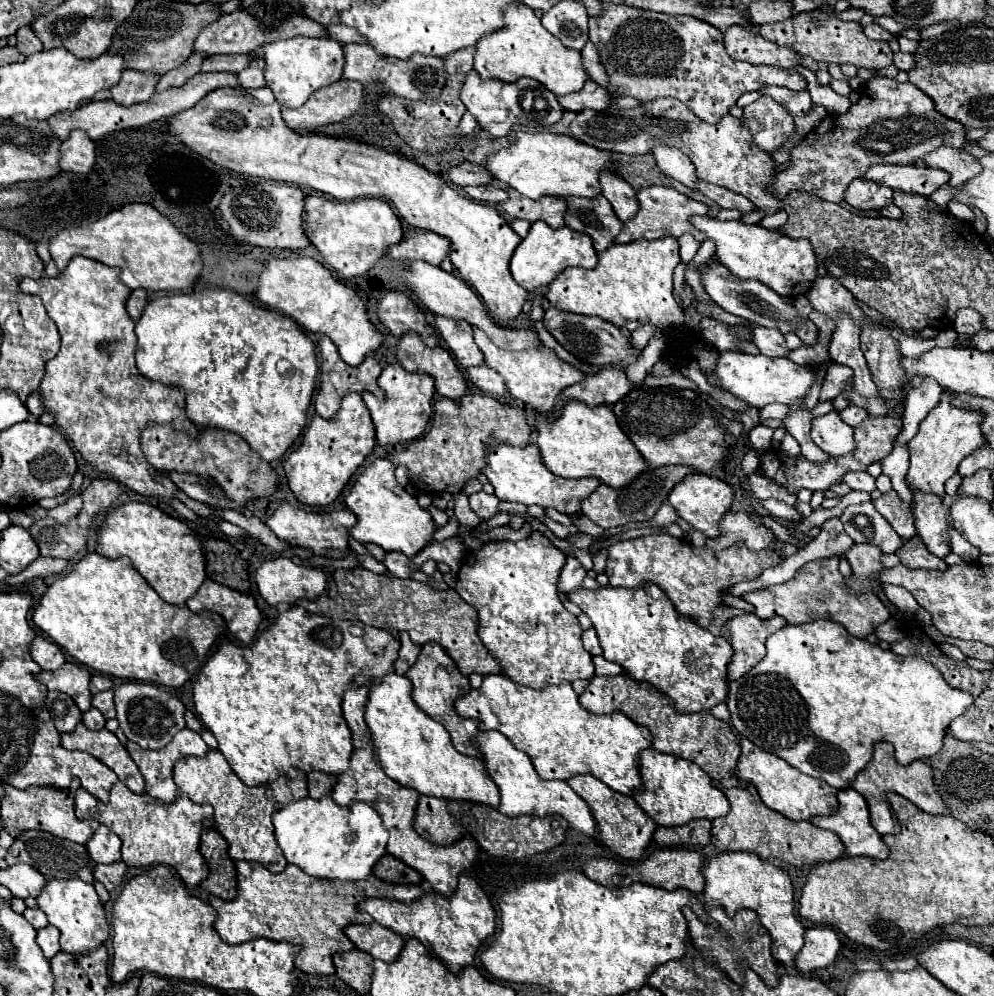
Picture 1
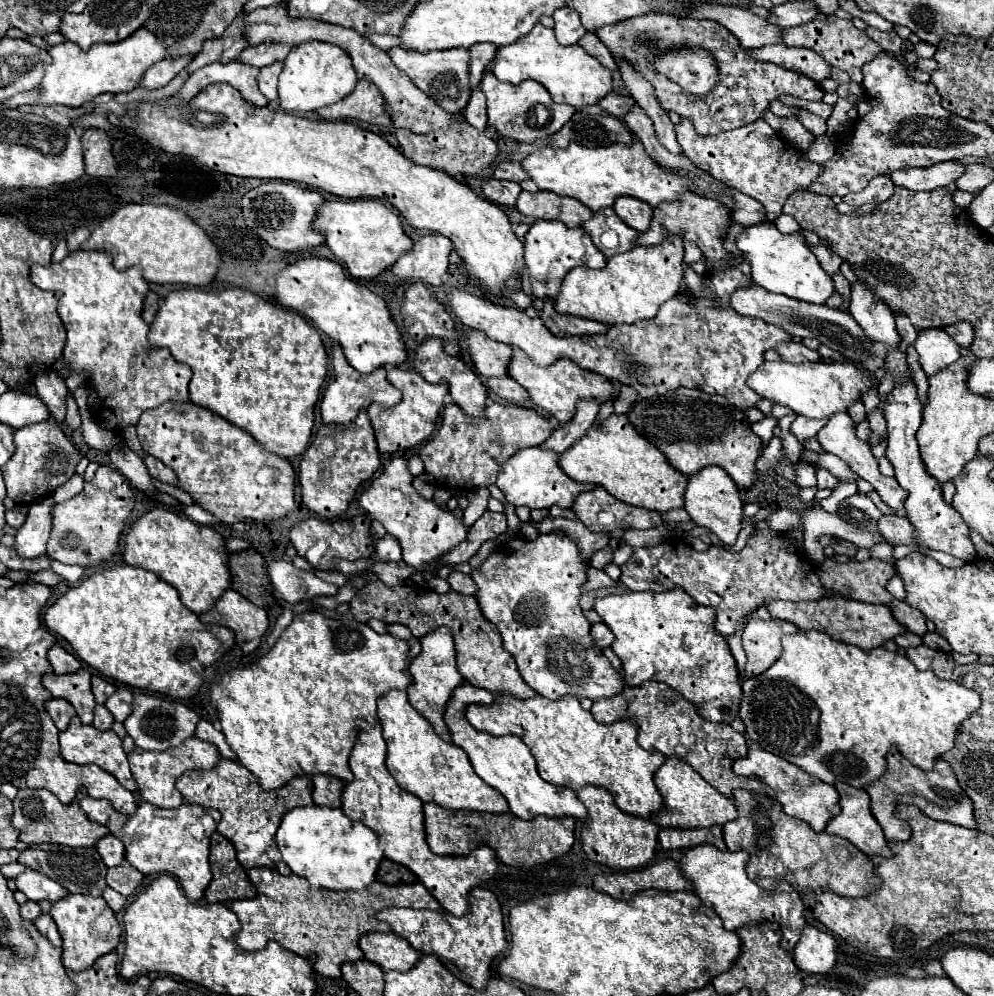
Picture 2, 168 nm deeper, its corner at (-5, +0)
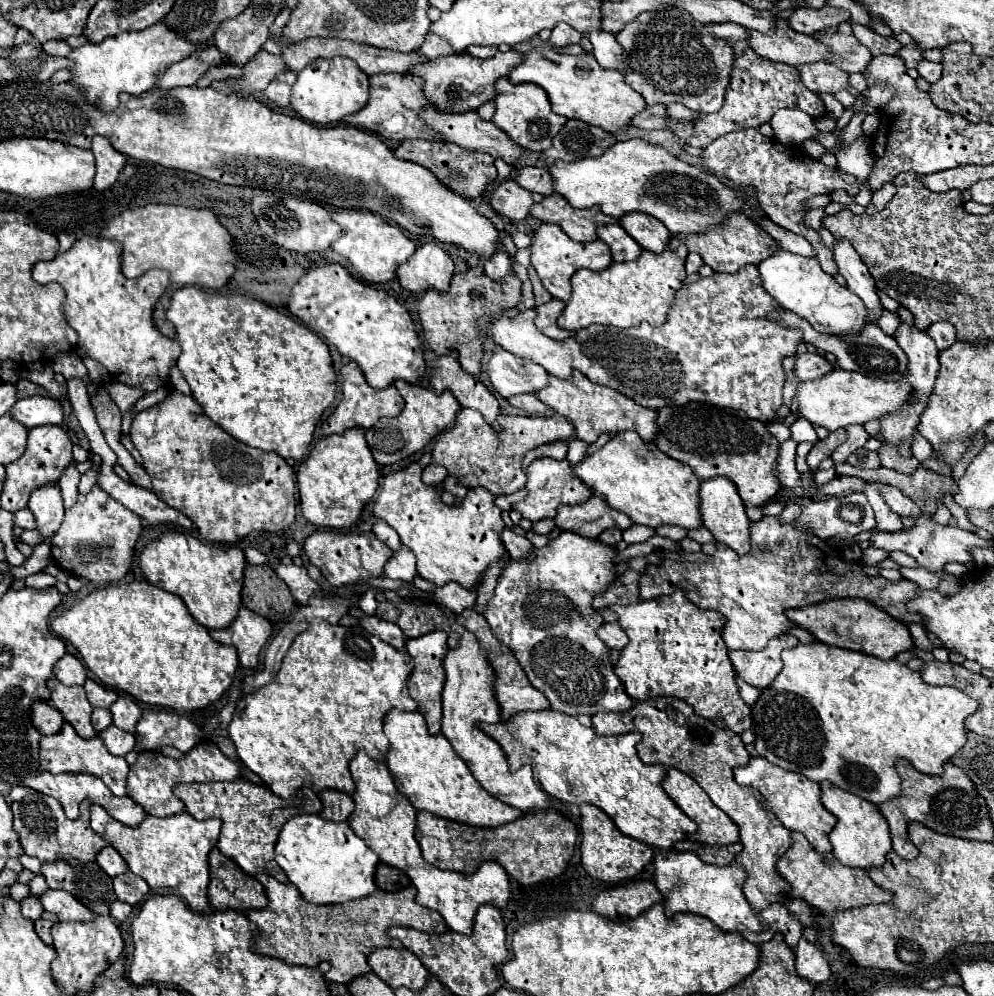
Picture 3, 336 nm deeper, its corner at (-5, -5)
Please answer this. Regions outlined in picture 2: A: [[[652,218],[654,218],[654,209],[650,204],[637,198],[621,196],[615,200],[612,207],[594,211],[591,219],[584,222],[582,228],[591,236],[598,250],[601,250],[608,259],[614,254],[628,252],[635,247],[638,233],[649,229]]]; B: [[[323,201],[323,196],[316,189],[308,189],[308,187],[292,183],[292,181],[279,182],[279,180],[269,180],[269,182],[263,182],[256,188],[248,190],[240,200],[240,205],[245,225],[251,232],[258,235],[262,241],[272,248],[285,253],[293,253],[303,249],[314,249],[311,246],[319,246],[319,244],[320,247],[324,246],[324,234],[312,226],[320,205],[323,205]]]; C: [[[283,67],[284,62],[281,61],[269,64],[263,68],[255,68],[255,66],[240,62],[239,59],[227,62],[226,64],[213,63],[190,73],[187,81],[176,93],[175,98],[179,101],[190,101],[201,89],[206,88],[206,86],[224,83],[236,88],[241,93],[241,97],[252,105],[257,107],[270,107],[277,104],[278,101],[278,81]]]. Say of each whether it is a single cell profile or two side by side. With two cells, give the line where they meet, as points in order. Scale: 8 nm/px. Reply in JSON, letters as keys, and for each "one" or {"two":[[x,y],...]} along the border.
{"A":{"two":[[612,207],[614,212],[623,221],[638,232]]},"B":"one","C":{"two":[[260,68],[257,78],[258,90],[272,104]]}}

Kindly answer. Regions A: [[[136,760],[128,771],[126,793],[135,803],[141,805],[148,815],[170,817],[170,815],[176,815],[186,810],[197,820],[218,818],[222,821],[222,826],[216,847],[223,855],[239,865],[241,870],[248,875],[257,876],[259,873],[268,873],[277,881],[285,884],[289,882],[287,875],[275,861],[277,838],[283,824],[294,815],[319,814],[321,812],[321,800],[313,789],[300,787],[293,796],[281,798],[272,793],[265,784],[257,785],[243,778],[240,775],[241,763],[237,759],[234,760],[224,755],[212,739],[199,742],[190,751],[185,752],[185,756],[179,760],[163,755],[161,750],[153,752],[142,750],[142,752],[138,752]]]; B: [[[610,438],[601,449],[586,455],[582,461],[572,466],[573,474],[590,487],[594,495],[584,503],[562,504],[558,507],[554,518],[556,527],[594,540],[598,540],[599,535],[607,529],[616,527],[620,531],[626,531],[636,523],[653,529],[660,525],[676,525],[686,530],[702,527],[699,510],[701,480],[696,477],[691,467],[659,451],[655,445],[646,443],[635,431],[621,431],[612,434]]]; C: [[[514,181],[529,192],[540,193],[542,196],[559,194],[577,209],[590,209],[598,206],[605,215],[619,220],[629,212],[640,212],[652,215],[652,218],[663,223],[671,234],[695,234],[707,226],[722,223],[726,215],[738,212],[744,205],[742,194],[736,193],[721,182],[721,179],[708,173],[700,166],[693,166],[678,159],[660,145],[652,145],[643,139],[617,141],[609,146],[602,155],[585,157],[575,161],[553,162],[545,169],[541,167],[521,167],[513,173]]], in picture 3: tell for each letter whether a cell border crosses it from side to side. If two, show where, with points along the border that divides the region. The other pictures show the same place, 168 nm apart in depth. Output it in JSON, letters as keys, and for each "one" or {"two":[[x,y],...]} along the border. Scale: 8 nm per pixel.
{"A":{"two":[[240,776],[231,780],[177,783],[171,789],[182,802],[185,809]]},"B":{"two":[[594,494],[599,494],[611,506],[624,512],[634,523]]},"C":{"two":[[546,167],[547,173],[551,177],[551,190],[553,192]]}}

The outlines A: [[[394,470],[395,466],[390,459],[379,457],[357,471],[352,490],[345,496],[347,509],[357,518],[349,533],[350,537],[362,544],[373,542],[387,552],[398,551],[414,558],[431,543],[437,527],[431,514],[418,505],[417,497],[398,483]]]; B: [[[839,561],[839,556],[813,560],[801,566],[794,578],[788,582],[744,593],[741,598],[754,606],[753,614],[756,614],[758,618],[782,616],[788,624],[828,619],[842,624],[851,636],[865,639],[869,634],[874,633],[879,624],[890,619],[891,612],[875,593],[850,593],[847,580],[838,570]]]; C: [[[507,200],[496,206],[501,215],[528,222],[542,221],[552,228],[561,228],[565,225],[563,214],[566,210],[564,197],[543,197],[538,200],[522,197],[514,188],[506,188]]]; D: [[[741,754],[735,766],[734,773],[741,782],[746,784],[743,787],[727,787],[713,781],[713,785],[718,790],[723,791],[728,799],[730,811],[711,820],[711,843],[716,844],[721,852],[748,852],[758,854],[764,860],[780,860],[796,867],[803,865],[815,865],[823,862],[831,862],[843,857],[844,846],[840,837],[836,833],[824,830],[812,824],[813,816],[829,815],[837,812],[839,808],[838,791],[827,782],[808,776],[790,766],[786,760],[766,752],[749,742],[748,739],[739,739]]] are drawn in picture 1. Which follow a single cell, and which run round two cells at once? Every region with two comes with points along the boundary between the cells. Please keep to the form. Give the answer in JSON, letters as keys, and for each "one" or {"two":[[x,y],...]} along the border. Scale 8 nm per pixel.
{"A":"one","B":"one","C":"one","D":{"two":[[746,785],[752,784],[765,805],[788,818],[810,820]]}}

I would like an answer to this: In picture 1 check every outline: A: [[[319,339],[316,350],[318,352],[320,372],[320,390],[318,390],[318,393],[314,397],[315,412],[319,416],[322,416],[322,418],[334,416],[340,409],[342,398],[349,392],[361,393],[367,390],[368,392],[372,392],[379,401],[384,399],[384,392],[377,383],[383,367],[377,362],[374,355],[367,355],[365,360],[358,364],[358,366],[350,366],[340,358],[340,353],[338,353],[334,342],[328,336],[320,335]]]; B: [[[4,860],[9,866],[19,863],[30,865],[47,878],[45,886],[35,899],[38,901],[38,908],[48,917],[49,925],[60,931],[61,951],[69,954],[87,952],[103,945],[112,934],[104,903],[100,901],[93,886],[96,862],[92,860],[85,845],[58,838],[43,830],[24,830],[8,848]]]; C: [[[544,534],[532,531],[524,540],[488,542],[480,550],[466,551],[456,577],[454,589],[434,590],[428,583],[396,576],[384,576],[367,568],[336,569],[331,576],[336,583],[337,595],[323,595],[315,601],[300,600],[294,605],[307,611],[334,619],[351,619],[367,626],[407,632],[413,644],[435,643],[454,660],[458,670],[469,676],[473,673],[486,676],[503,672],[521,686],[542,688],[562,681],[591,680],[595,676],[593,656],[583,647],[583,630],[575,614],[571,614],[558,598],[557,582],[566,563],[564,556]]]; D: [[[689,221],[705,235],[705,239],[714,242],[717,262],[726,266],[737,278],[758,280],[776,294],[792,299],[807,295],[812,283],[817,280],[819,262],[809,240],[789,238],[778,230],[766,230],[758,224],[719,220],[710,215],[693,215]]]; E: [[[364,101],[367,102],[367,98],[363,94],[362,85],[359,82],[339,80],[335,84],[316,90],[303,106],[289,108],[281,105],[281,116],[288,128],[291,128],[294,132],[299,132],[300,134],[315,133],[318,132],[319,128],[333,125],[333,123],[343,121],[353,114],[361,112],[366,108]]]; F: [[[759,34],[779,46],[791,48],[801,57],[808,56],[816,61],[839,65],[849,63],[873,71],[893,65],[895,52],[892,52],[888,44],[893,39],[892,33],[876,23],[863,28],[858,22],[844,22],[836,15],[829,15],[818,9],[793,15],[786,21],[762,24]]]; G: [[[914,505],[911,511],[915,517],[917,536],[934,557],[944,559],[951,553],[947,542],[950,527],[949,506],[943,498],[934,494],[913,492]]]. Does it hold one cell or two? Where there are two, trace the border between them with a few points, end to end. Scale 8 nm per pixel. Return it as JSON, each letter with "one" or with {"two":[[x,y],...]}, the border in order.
{"A":"one","B":{"two":[[47,879],[49,877],[77,877],[92,883]]},"C":{"two":[[453,590],[475,610],[477,636],[499,663],[502,671]]},"D":"one","E":"one","F":{"two":[[863,28],[862,31],[871,39],[887,42]]},"G":"one"}

